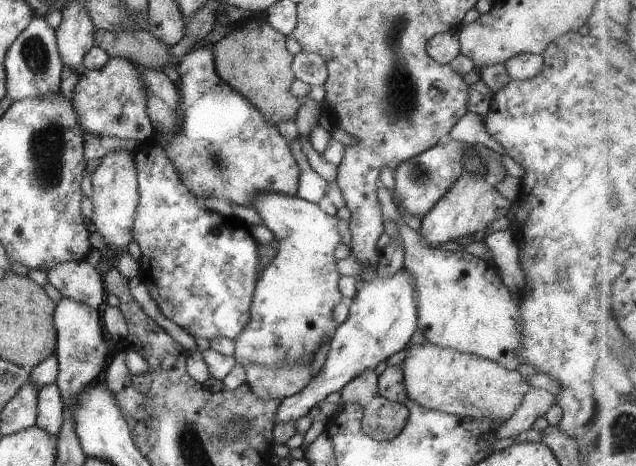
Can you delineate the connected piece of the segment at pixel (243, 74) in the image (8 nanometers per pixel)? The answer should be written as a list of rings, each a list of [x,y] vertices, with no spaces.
[[[245,19],[236,23],[229,35],[211,45],[216,74],[247,98],[263,119],[275,127],[281,121],[294,121],[301,104],[299,98],[288,92],[296,77],[290,68],[292,56],[285,48],[285,39],[286,36],[274,30],[265,20]]]

